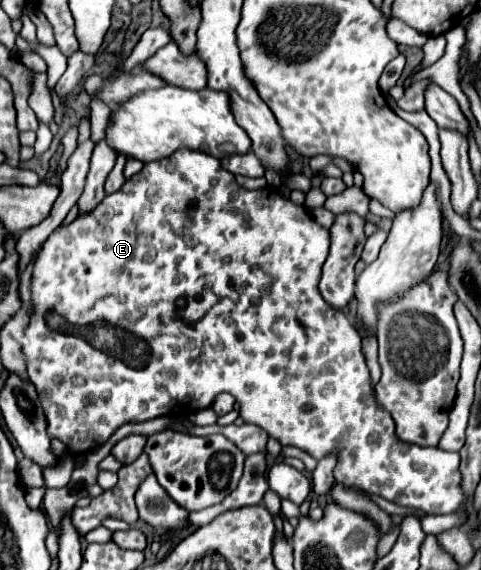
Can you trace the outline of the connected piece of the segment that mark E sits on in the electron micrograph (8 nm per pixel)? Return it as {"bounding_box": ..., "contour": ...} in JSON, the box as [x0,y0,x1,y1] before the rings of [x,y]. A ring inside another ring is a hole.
{"bounding_box":[23,148,463,514],"contour":[[[179,148],[177,152],[173,152],[173,156],[165,160],[145,164],[141,172],[131,176],[131,188],[125,186],[105,196],[91,212],[83,212],[71,224],[59,226],[49,236],[49,240],[43,244],[43,250],[35,258],[31,276],[31,312],[29,312],[29,324],[25,328],[23,354],[27,358],[27,374],[35,384],[39,400],[43,404],[49,438],[61,440],[73,456],[87,456],[89,452],[105,444],[113,436],[113,432],[123,424],[145,422],[159,416],[181,416],[199,412],[203,408],[209,408],[217,398],[217,394],[227,392],[239,402],[239,415],[244,422],[261,426],[281,446],[301,448],[315,460],[321,460],[329,452],[335,452],[337,456],[337,466],[333,470],[335,482],[345,486],[357,486],[369,494],[377,494],[389,502],[413,508],[423,514],[455,512],[463,500],[463,492],[459,488],[461,482],[459,454],[441,450],[437,446],[409,444],[397,438],[393,418],[375,400],[369,368],[365,364],[365,356],[361,350],[361,336],[355,332],[353,324],[341,310],[325,304],[325,298],[319,292],[321,268],[327,258],[327,250],[329,250],[329,230],[319,226],[311,218],[307,208],[297,206],[291,200],[283,200],[277,190],[271,190],[271,186],[261,190],[245,190],[237,186],[233,174],[223,170],[217,158],[205,156],[205,152],[197,152],[193,148]],[[99,320],[105,320],[113,326],[119,326],[121,330],[131,332],[133,344],[123,348],[117,356],[109,356],[105,352],[91,348],[83,338],[75,336],[71,330],[65,330],[65,324],[85,326]]]}

